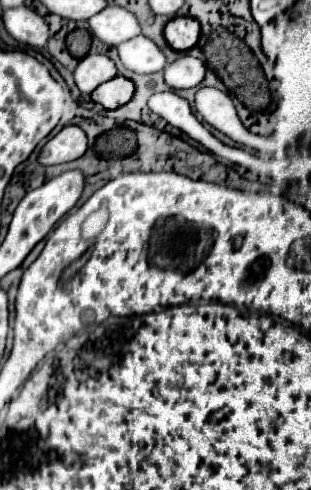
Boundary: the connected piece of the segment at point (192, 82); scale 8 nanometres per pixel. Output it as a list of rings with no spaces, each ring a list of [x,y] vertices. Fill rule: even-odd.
[[[180,56],[176,62],[164,68],[166,84],[174,90],[198,86],[204,80],[204,74],[206,74],[204,62],[192,56]]]

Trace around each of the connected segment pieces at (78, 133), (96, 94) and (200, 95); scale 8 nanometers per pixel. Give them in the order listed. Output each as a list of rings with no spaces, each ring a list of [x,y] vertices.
[[[64,126],[54,138],[50,138],[42,152],[38,162],[42,166],[52,166],[52,164],[64,164],[80,158],[86,150],[86,138],[84,130],[78,126]]]
[[[116,76],[104,84],[100,84],[94,92],[92,92],[92,100],[96,104],[102,104],[104,108],[108,110],[114,110],[114,108],[120,108],[124,106],[126,102],[130,102],[134,94],[134,84],[128,80],[128,78],[122,78],[122,76]]]
[[[200,88],[196,92],[196,110],[210,126],[252,150],[252,132],[240,122],[234,102],[226,92],[216,88]]]

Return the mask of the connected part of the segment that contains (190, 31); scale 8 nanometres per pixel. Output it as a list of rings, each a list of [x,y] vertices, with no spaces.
[[[174,18],[168,22],[164,34],[166,34],[170,48],[184,52],[196,46],[200,38],[200,24],[194,18]]]

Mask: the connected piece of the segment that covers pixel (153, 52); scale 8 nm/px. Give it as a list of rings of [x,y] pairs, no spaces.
[[[136,36],[128,42],[122,42],[118,46],[118,56],[120,56],[122,64],[136,74],[160,72],[166,66],[164,54],[146,36]]]

